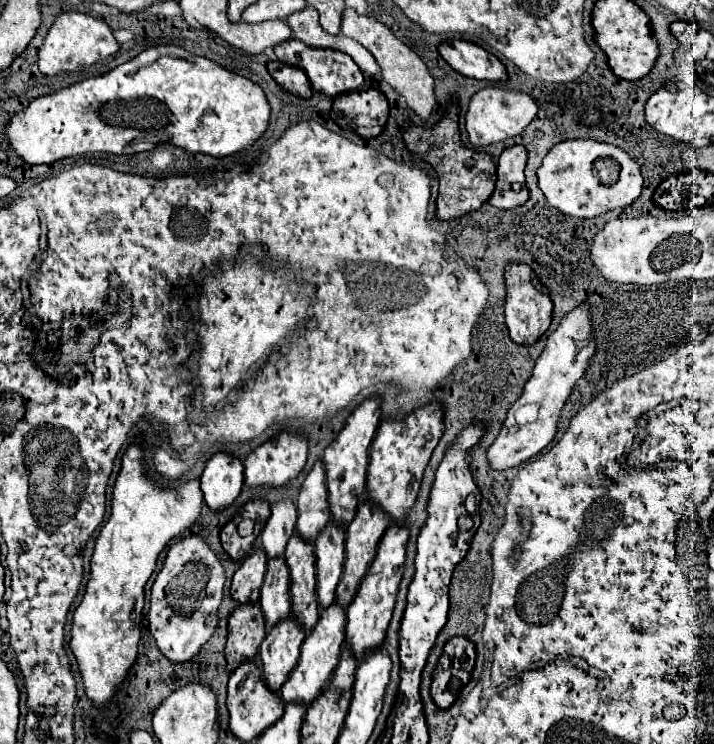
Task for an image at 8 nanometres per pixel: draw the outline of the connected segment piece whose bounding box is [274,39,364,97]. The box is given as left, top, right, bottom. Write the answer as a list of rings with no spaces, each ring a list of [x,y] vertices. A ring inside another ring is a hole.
[[[288,39],[286,43],[280,43],[274,47],[274,53],[278,57],[278,61],[286,63],[286,65],[292,65],[292,67],[298,67],[302,69],[314,91],[318,93],[324,93],[328,97],[336,97],[336,95],[342,95],[342,93],[348,93],[348,91],[354,91],[362,85],[362,71],[358,69],[358,65],[344,53],[340,51],[334,51],[334,49],[316,49],[316,47],[310,47],[310,45],[304,45],[302,41],[298,39]]]

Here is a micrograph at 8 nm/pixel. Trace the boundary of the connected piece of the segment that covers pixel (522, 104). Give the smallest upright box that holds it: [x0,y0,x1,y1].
[466,87,538,149]

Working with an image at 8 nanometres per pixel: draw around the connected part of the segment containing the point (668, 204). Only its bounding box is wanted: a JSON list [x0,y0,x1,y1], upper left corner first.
[654,173,686,211]

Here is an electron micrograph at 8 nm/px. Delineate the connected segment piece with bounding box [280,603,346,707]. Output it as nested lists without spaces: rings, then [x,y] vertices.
[[[332,603],[326,609],[320,609],[318,623],[314,625],[314,631],[310,631],[302,643],[302,655],[286,683],[280,687],[280,695],[286,703],[298,701],[304,707],[308,707],[316,697],[318,691],[322,691],[328,681],[332,679],[332,673],[340,661],[340,647],[342,647],[342,631],[346,631],[346,609],[338,603]]]

